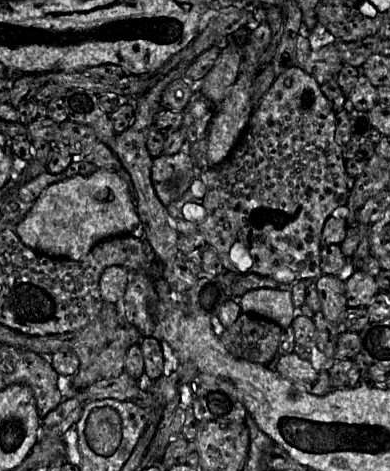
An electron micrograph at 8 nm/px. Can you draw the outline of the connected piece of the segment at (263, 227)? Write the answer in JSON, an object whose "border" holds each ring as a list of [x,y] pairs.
{"border":[[[293,66],[276,77],[270,88],[254,107],[250,119],[238,135],[229,155],[217,165],[210,165],[209,163],[209,168],[203,172],[198,172],[197,175],[205,185],[205,195],[202,203],[204,217],[199,224],[199,232],[205,238],[207,245],[215,249],[226,271],[256,273],[268,276],[278,283],[290,285],[300,280],[315,280],[322,274],[320,250],[323,226],[335,210],[342,209],[347,204],[349,192],[356,178],[348,176],[341,148],[336,141],[335,112],[322,94],[320,85],[300,66]]]}

